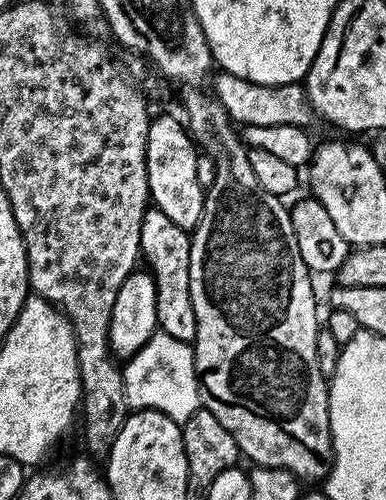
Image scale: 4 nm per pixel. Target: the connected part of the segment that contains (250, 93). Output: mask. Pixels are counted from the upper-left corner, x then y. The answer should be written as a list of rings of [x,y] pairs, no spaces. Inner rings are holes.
[[[220,70],[214,76],[213,94],[225,105],[225,113],[229,113],[231,122],[240,128],[253,125],[293,125],[294,127],[310,128],[313,112],[307,99],[307,88],[302,82],[286,83],[285,85],[261,85],[249,81],[245,77],[237,77],[233,73]]]

